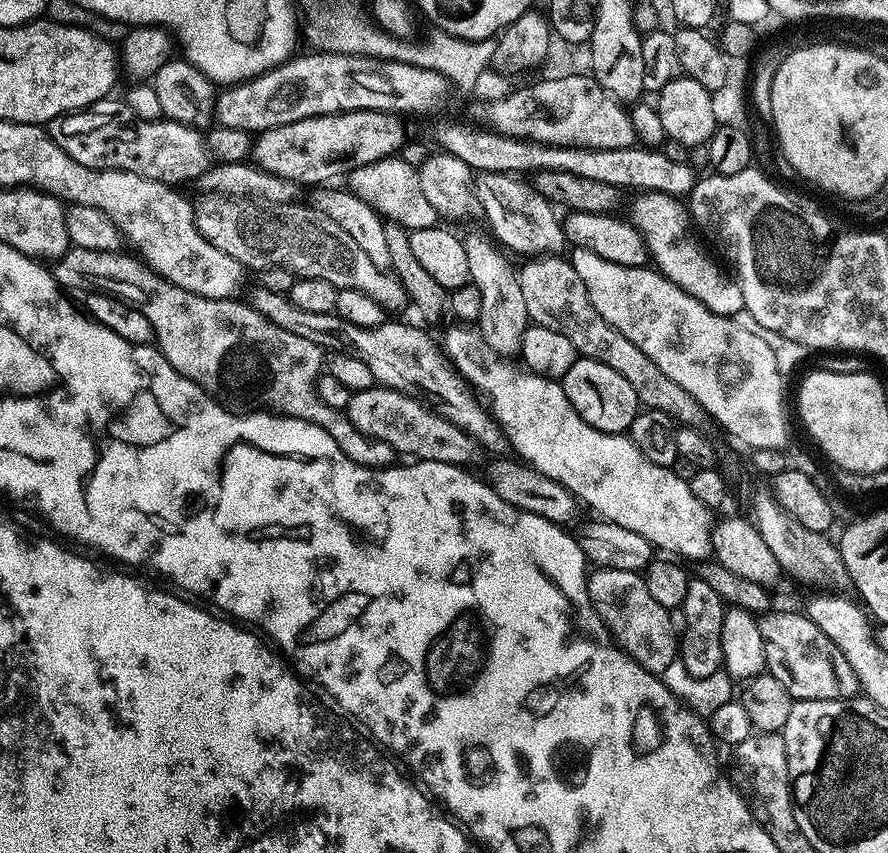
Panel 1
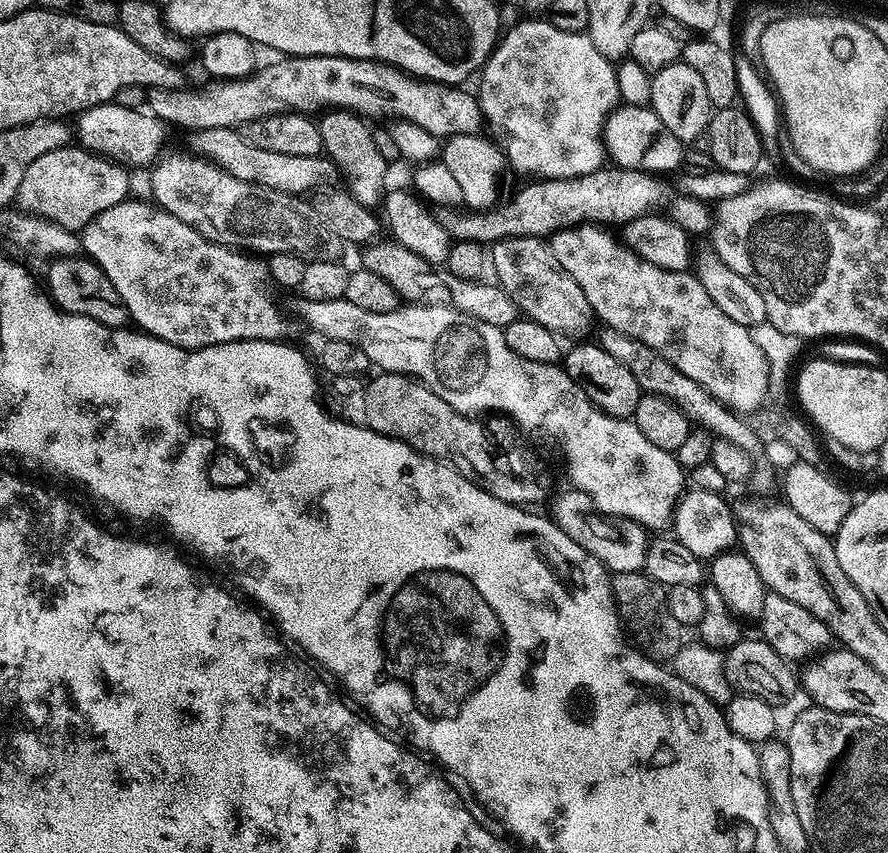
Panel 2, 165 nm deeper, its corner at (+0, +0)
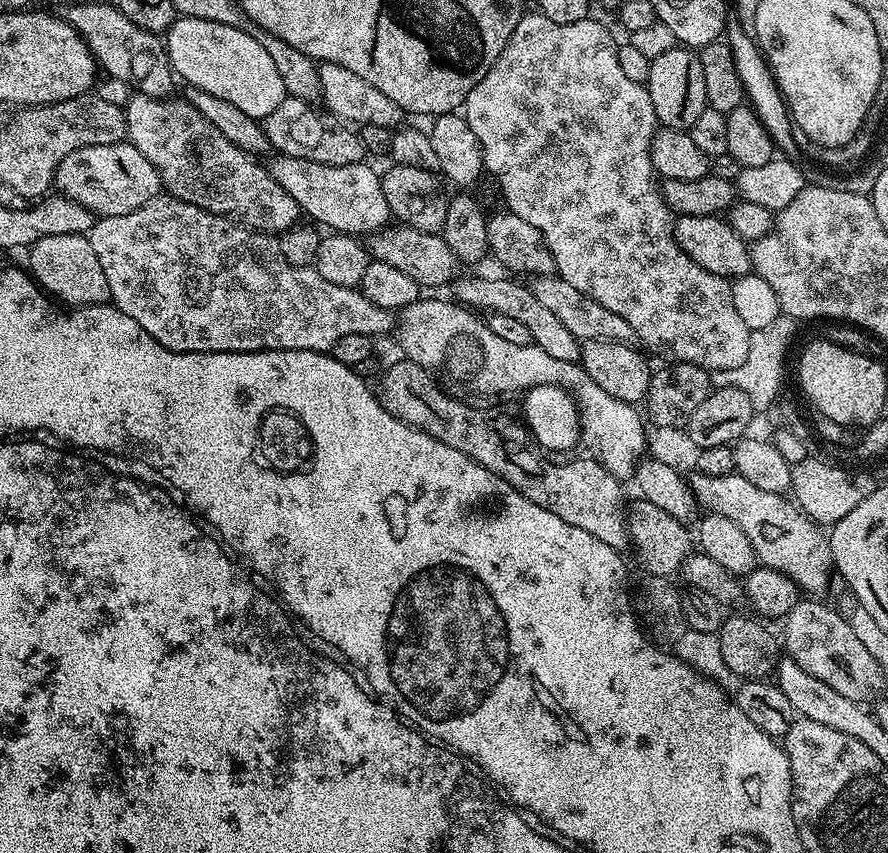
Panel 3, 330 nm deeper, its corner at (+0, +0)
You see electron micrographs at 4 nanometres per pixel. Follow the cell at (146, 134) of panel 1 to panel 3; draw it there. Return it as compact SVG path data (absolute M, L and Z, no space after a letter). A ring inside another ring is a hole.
M279 154L273 157L266 164L269 174L274 182L278 182L278 186L286 190L286 194L290 194L290 198L294 198L294 202L298 202L301 213L309 221L357 238L389 227L393 214L386 202L386 194L382 194L381 173L375 172L368 162L350 166L322 166L322 162L306 162L306 158L290 158Z

